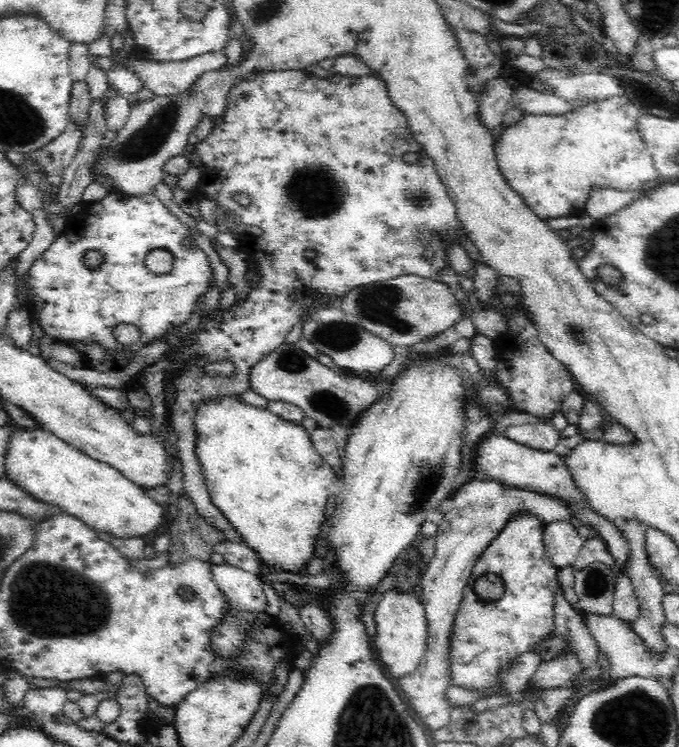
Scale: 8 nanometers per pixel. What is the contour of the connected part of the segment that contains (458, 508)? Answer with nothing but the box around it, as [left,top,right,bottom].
[398,480,574,731]

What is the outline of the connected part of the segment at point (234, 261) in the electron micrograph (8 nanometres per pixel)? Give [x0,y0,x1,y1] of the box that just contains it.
[212,241,251,301]

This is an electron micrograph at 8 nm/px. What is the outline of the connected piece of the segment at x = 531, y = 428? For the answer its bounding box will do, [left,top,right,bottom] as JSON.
[505,423,561,451]

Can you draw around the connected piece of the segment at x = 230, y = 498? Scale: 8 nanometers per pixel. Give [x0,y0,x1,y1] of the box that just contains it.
[194,394,340,574]

